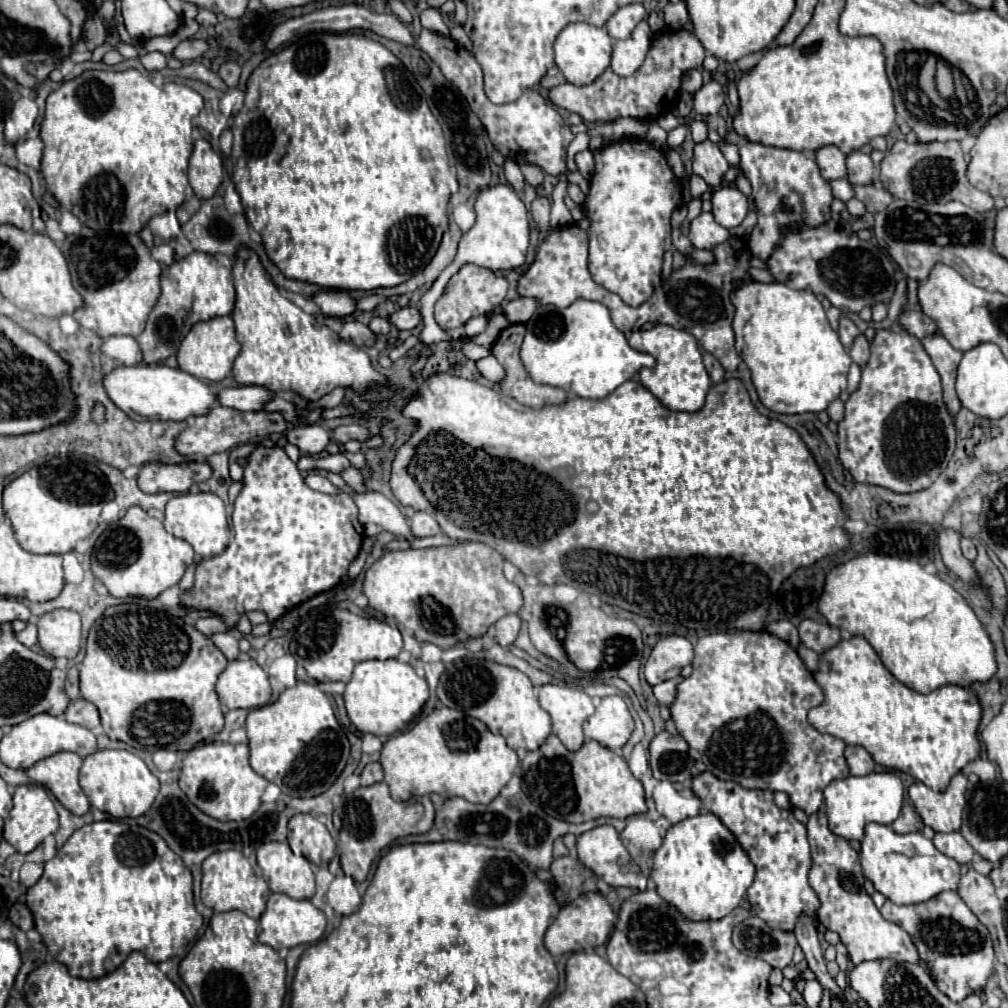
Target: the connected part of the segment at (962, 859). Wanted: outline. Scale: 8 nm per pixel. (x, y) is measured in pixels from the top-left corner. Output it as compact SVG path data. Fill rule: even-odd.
M951 832L951 834L935 834L933 844L939 852L945 856L957 860L959 864L971 864L975 850L967 844L967 840L961 836L961 832Z

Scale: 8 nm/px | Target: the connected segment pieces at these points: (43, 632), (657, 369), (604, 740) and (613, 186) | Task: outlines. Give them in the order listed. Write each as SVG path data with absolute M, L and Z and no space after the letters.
M53 610L37 620L39 646L51 658L73 660L81 650L81 618L73 610Z
M655 324L649 330L635 330L629 336L629 346L657 360L653 368L639 370L639 380L665 408L673 412L699 412L703 408L711 378L703 366L699 344L689 332L675 330L667 324Z
M605 696L597 704L595 714L585 720L583 730L585 730L587 738L597 740L599 744L603 744L611 750L619 750L619 748L623 748L623 744L629 740L629 736L633 732L633 718L631 718L631 712L629 712L629 708L627 708L627 704L623 702L621 696Z
M613 142L595 152L595 172L589 180L589 196L585 198L587 216L591 220L589 226L589 268L593 280L621 296L625 304L639 306L643 304L661 284L661 266L663 252L669 246L671 236L671 214L677 206L681 206L683 194L677 176L663 152L653 148L649 142Z

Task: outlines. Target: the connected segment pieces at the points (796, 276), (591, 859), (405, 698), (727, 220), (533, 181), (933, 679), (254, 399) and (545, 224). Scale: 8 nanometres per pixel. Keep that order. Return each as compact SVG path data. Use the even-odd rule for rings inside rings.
M829 220L819 228L803 228L803 232L787 236L767 264L777 282L823 294L841 312L861 312L865 306L889 304L895 292L895 266L891 256L877 244L859 240L849 220Z
M609 824L605 826L597 826L589 832L583 832L577 838L577 854L579 854L579 862L589 868L599 880L607 882L609 886L629 886L629 888L637 888L637 890L645 890L647 886L647 878L643 876L641 868L633 862L631 854L627 852L627 848L623 846L617 830Z
M403 638L403 648L397 654L397 658L363 660L355 666L353 676L347 682L343 700L345 700L349 720L357 726L359 732L363 732L363 734L369 732L375 736L391 736L391 734L407 728L407 724L421 712L423 704L430 697L429 680L425 678L424 673L426 664L423 668L413 666L413 664L415 664L413 656L409 650L405 650L405 638ZM415 671L422 678L419 678Z
M721 186L719 190L713 192L713 216L715 222L725 226L727 230L737 228L745 214L747 214L747 198L741 194L735 186Z
M523 164L521 166L521 172L523 172L523 176L525 176L525 182L527 184L531 184L533 188L539 188L541 184L543 184L543 172L539 170L539 168L535 168L535 166L531 166L531 164Z
M869 552L835 566L825 578L819 614L833 628L845 628L851 636L863 636L879 652L885 668L915 692L929 694L947 684L969 686L971 682L987 682L995 674L993 644L971 606L937 574L925 572L921 564L907 560L907 556Z
M237 386L223 388L217 392L217 402L235 410L259 410L267 400L271 400L271 392L261 386Z
M537 198L533 204L531 204L531 218L535 222L535 230L539 232L549 232L551 226L549 226L549 200L547 198Z

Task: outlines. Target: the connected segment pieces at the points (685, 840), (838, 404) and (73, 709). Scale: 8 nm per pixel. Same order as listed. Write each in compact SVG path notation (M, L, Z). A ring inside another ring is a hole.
M703 812L673 824L659 850L651 870L659 896L675 904L689 920L717 920L735 910L755 878L755 866L737 842L735 834L711 812Z
M841 400L831 402L829 408L827 408L827 414L829 414L829 418L831 418L833 422L841 422L843 416L845 416L845 404L843 404Z
M77 698L77 700L71 700L67 710L65 710L65 718L67 722L73 722L73 724L81 724L85 728L91 728L91 730L97 730L99 728L99 712L97 708L83 700L83 698Z

